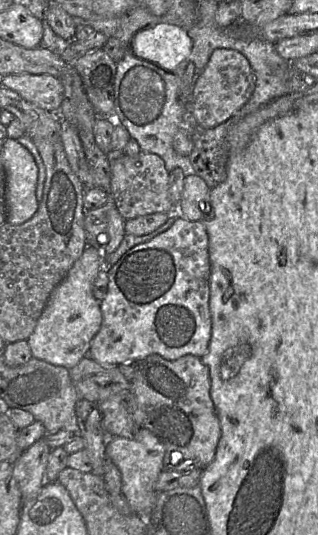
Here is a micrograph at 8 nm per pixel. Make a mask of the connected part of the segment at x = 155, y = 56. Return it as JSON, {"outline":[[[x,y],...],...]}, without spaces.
{"outline":[[[160,23],[138,32],[131,43],[131,51],[169,72],[176,72],[192,50],[187,31],[173,24]]]}

